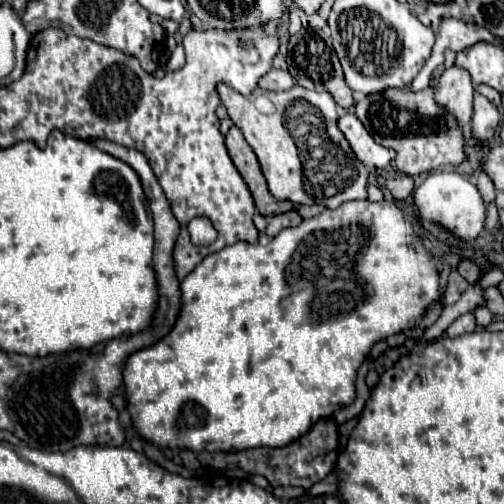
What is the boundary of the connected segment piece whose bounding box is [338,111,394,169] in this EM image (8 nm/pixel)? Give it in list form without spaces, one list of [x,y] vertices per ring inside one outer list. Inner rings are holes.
[[[352,111],[340,115],[338,129],[346,135],[352,151],[366,167],[382,167],[382,169],[390,167],[390,159],[394,157],[394,151],[378,145]]]

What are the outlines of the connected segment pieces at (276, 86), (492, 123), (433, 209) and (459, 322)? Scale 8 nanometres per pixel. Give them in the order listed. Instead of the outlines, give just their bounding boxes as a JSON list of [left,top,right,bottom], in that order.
[[258,69,294,91],[472,93,500,139],[414,171,486,241],[446,313,476,337]]

